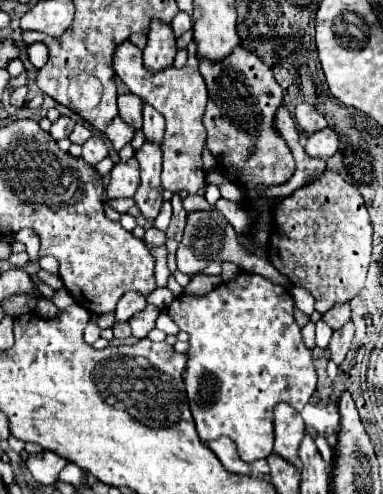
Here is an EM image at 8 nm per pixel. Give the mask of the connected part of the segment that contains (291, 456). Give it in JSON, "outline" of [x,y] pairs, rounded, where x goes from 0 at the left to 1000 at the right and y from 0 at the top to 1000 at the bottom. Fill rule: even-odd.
{"outline":[[[731,816],[715,828],[715,872],[721,872],[721,897],[715,917],[757,933],[783,949],[783,893],[794,889],[794,852],[773,828],[762,828],[752,816]]]}

